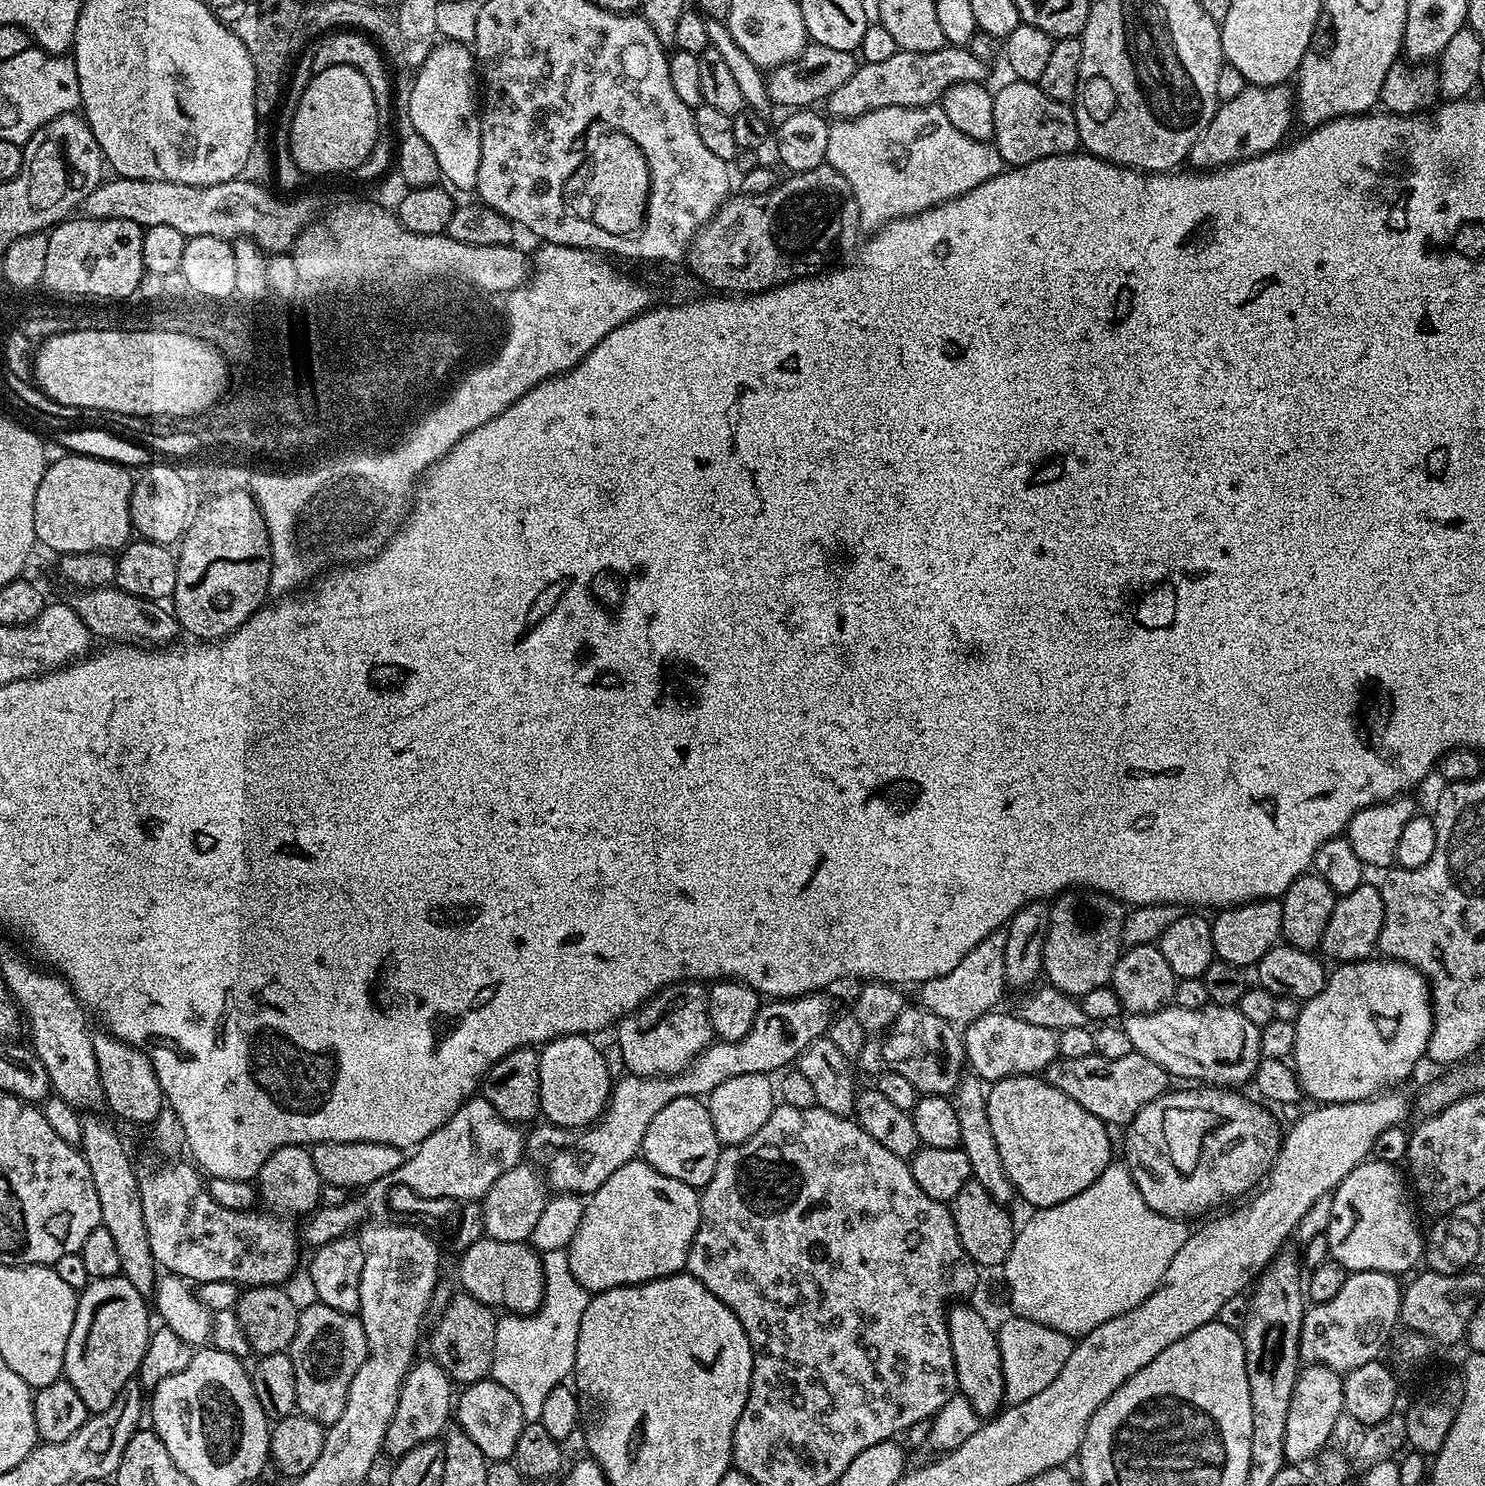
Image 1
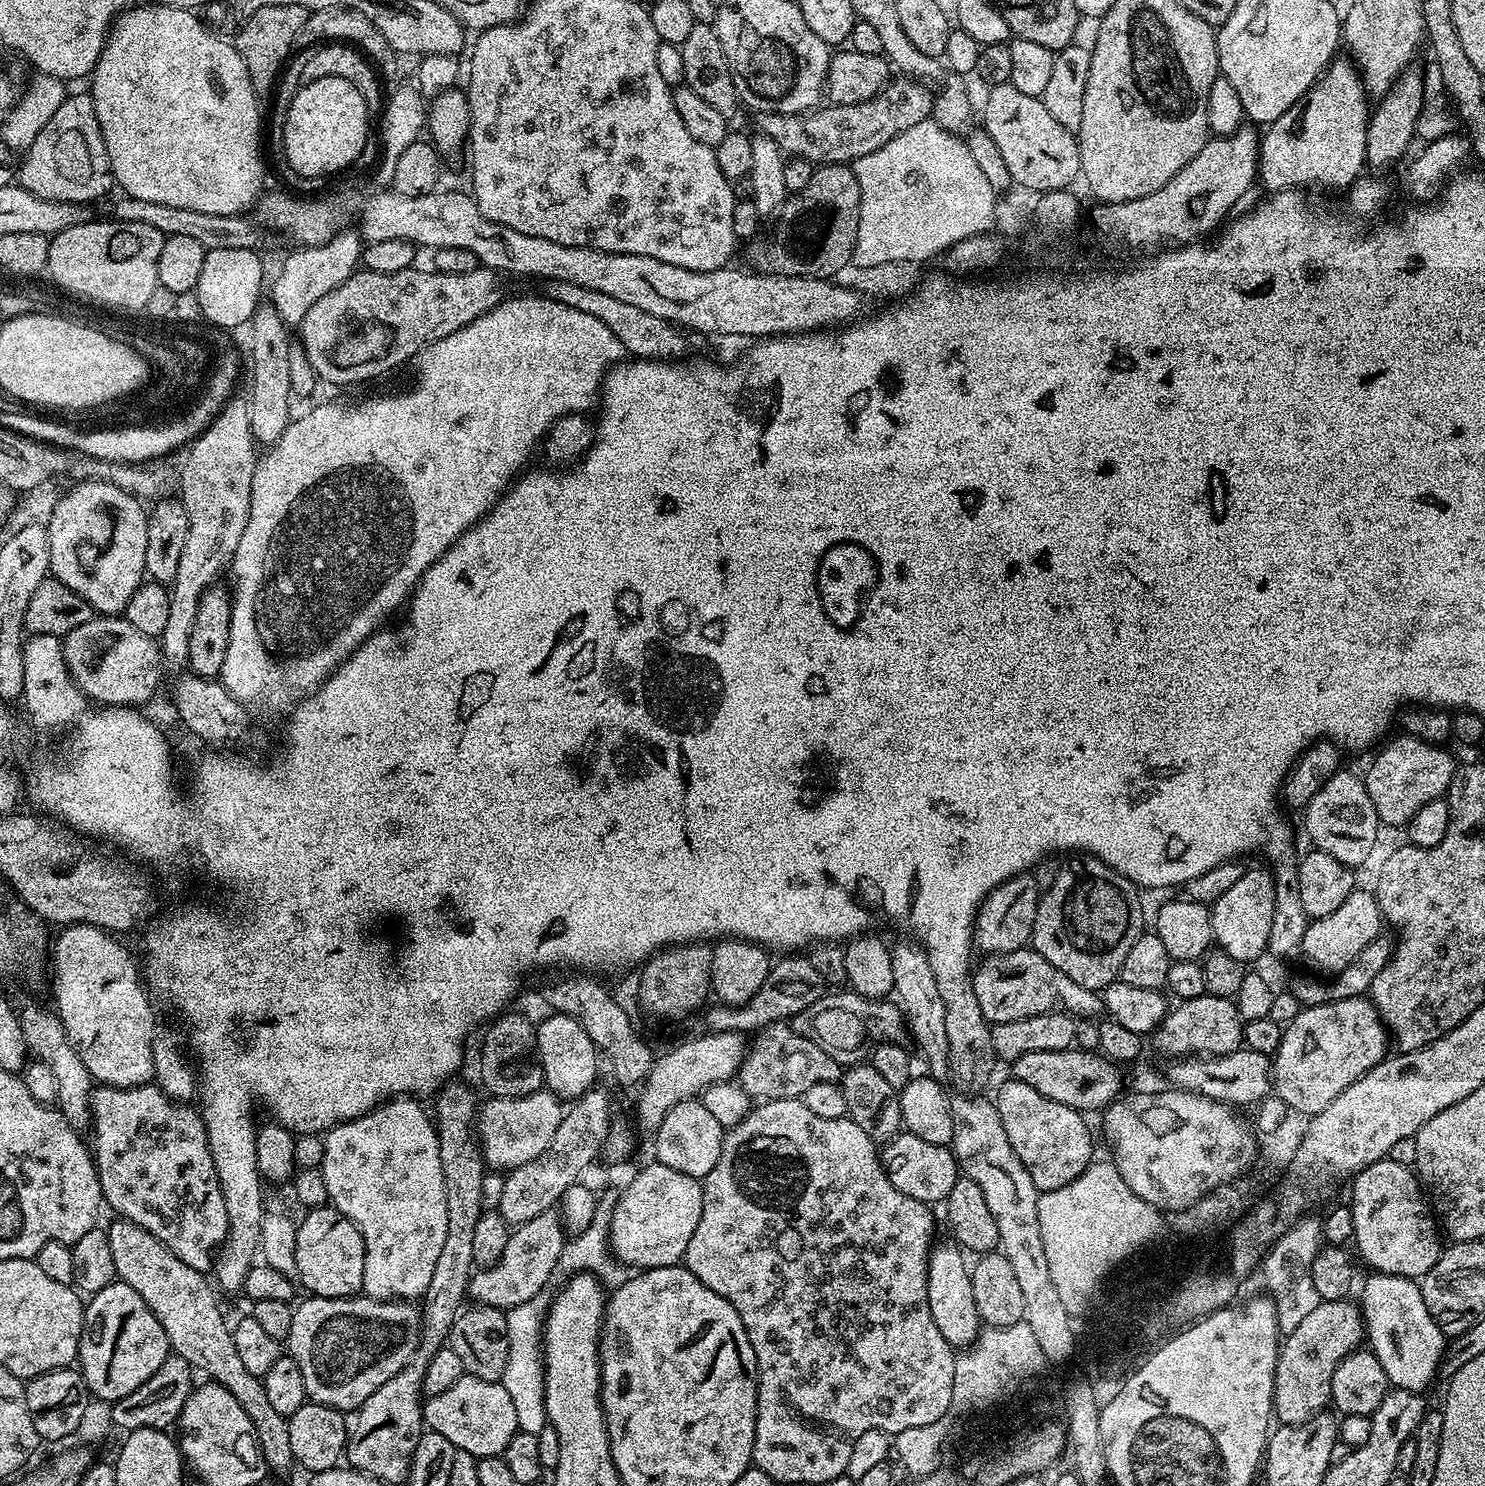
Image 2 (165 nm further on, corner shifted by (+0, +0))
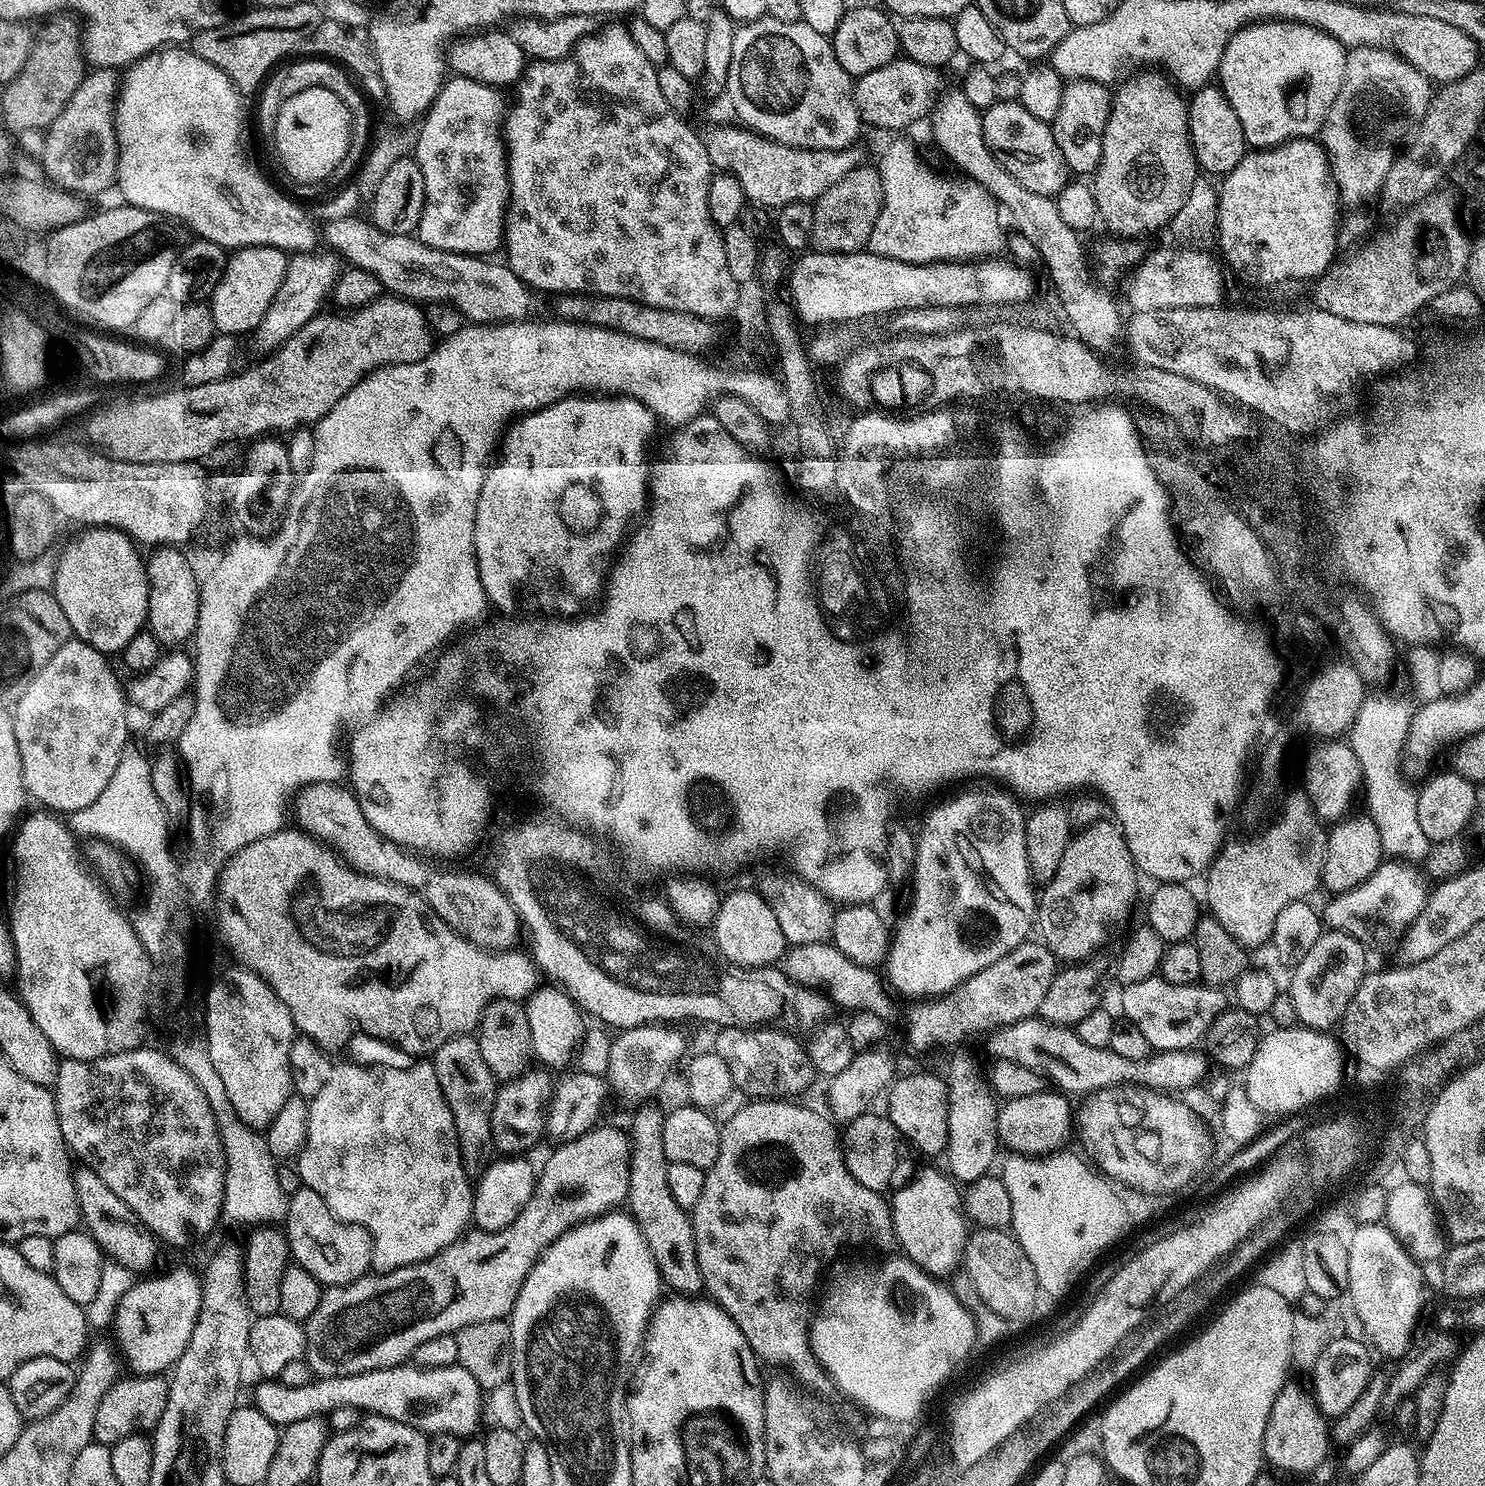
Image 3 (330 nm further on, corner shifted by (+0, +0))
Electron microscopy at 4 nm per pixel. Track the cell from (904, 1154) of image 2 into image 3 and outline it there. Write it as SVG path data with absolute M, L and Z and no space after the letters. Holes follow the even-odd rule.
M876 1110L863 1112L858 1118L847 1121L842 1132L842 1147L844 1161L854 1174L854 1178L862 1186L881 1194L891 1193L893 1190L904 1187L913 1179L912 1156L910 1145L901 1136L900 1131L888 1121L887 1115L876 1113Z

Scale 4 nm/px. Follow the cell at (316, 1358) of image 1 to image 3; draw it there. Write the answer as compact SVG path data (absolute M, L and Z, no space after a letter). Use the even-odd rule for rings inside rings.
M600 1126L589 1127L587 1130L581 1131L575 1138L565 1139L563 1141L565 1144L562 1145L561 1148L556 1148L549 1154L548 1161L544 1164L544 1169L539 1169L536 1186L532 1189L532 1196L526 1202L524 1209L518 1214L518 1218L514 1218L514 1222L510 1222L510 1226L506 1226L497 1232L469 1231L467 1234L461 1236L460 1239L455 1240L450 1246L446 1246L438 1254L434 1254L431 1258L425 1260L423 1264L411 1264L405 1268L396 1268L393 1272L369 1274L349 1284L325 1287L320 1293L318 1308L314 1310L314 1314L310 1314L308 1320L303 1321L304 1333L306 1334L304 1359L307 1360L309 1366L312 1367L313 1373L315 1373L317 1377L349 1376L350 1374L362 1374L370 1370L378 1370L379 1368L398 1368L405 1362L411 1361L414 1350L418 1350L418 1346L422 1346L422 1342L426 1342L429 1338L438 1338L442 1334L455 1334L462 1326L470 1326L474 1322L505 1319L505 1317L511 1313L513 1306L516 1305L516 1299L522 1290L525 1278L530 1274L530 1270L538 1263L540 1255L544 1253L563 1232L569 1232L571 1228L575 1228L577 1224L582 1224L585 1220L594 1220L597 1216L602 1216L609 1210L619 1209L621 1205L627 1201L628 1182L630 1180L628 1170L628 1153L630 1151L629 1133L627 1131L619 1132L616 1128L596 1127Z

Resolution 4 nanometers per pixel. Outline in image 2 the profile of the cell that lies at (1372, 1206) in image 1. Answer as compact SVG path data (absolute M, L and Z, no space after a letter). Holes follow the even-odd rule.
M1387 1158L1366 1166L1351 1177L1353 1234L1360 1256L1373 1273L1411 1278L1426 1275L1442 1251L1437 1221L1426 1203L1422 1185L1413 1169Z

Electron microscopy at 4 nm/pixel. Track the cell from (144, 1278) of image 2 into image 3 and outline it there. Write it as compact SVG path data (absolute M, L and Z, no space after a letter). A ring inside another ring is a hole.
M77 1167L73 1176L83 1227L96 1240L105 1257L131 1269L133 1273L151 1273L156 1264L156 1237L133 1219L132 1211L122 1203L118 1194L114 1194L114 1190L110 1190L110 1186L106 1186L106 1182L102 1182L102 1178L98 1178L98 1174L94 1174L92 1168Z

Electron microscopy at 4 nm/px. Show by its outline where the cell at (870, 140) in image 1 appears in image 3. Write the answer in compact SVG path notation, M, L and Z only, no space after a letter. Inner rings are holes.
M896 140L878 163L882 178L882 210L868 239L867 251L907 264L968 262L996 254L1004 244L1000 204L967 178L951 180L935 172L908 140Z

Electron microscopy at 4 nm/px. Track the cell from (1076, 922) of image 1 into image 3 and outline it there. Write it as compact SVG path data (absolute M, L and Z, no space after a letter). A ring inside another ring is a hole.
M1105 818L1073 835L1054 878L1039 893L1034 917L1038 932L1040 928L1039 939L1057 961L1087 961L1115 936L1125 935L1136 908L1136 876L1138 869L1119 824Z

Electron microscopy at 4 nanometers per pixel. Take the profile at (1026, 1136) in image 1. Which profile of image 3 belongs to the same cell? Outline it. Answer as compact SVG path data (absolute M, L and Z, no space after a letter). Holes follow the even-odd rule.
M1056 1090L1026 1094L1026 1098L1004 1100L996 1114L997 1137L1013 1153L1039 1158L1051 1156L1065 1147L1068 1135L1074 1132L1074 1108L1068 1105L1069 1097Z

